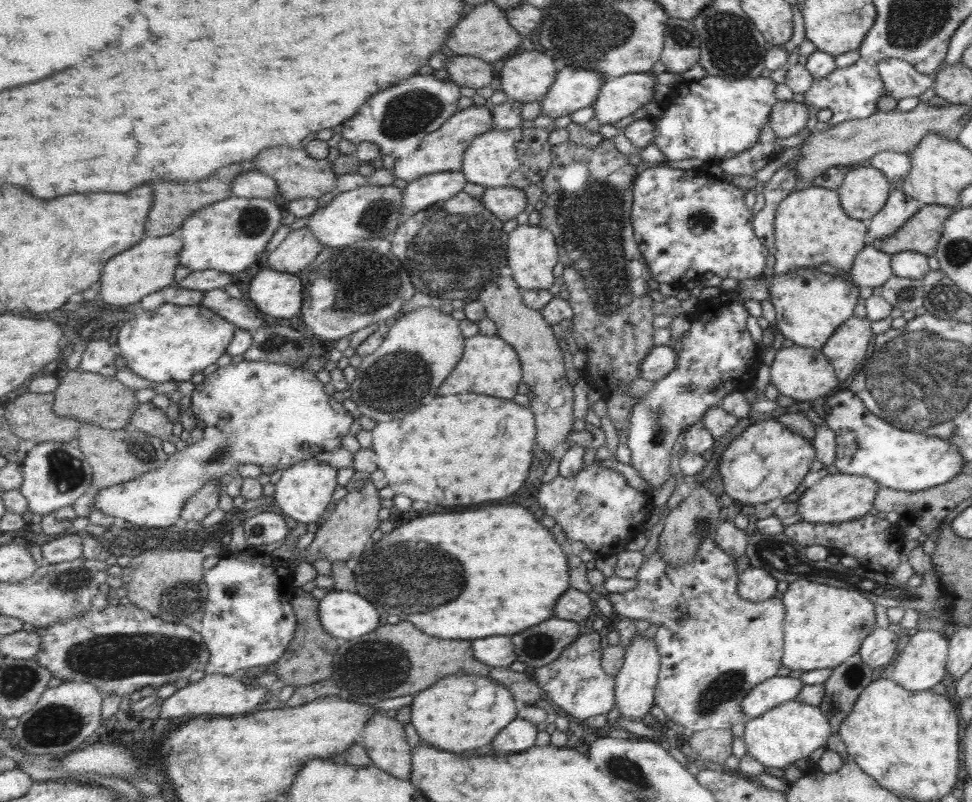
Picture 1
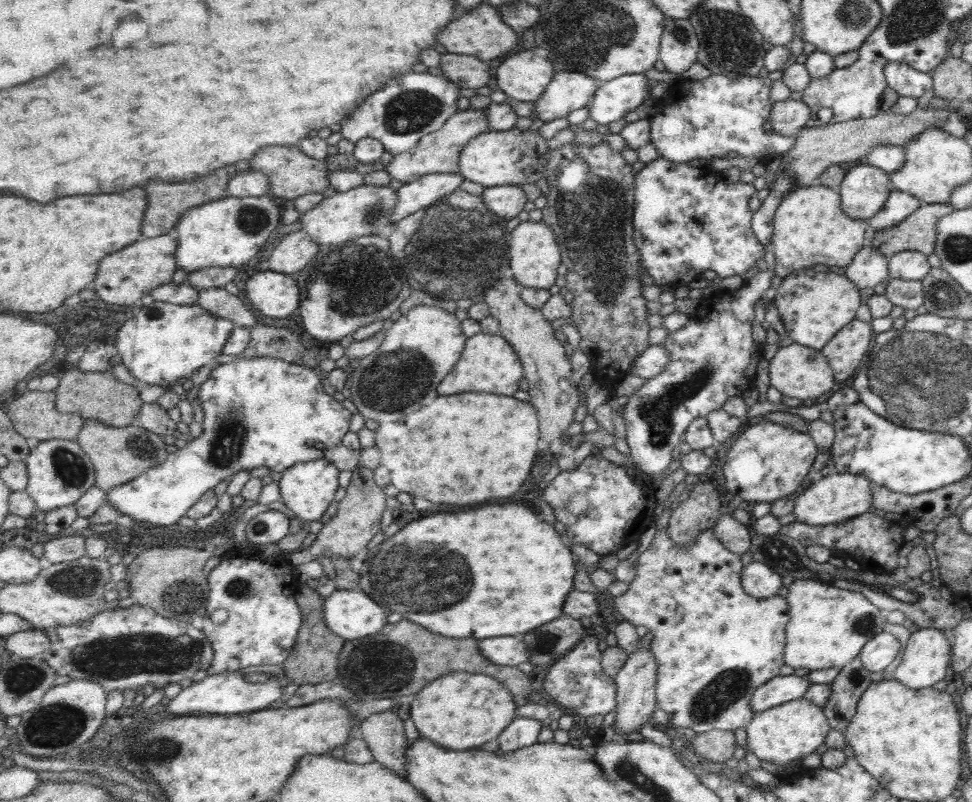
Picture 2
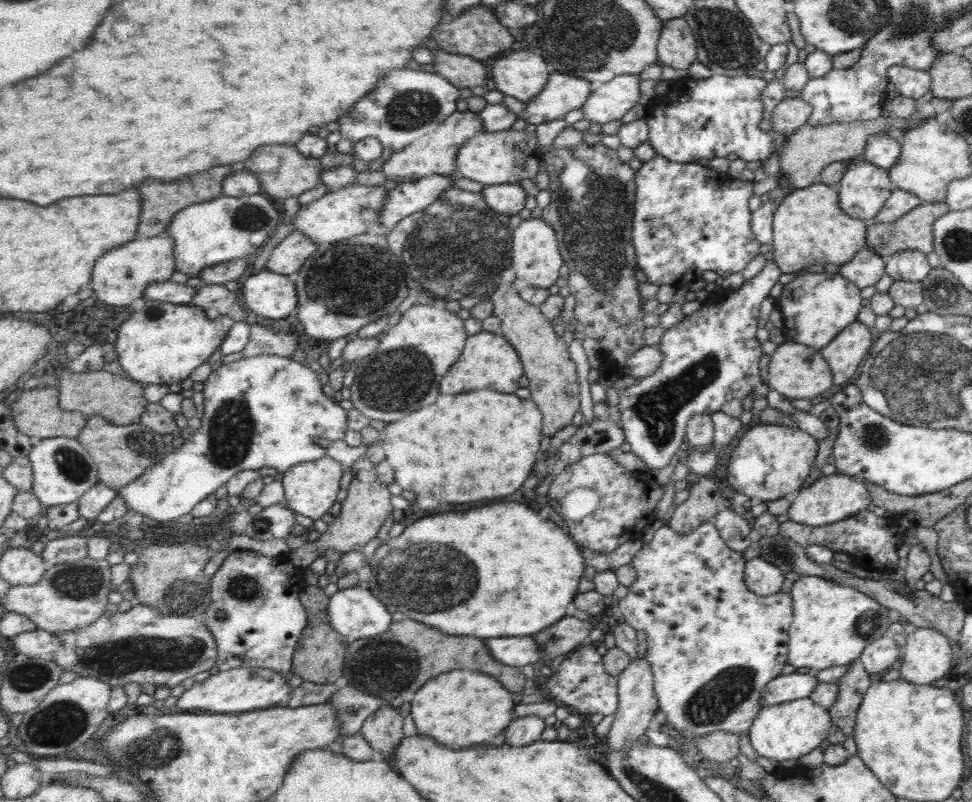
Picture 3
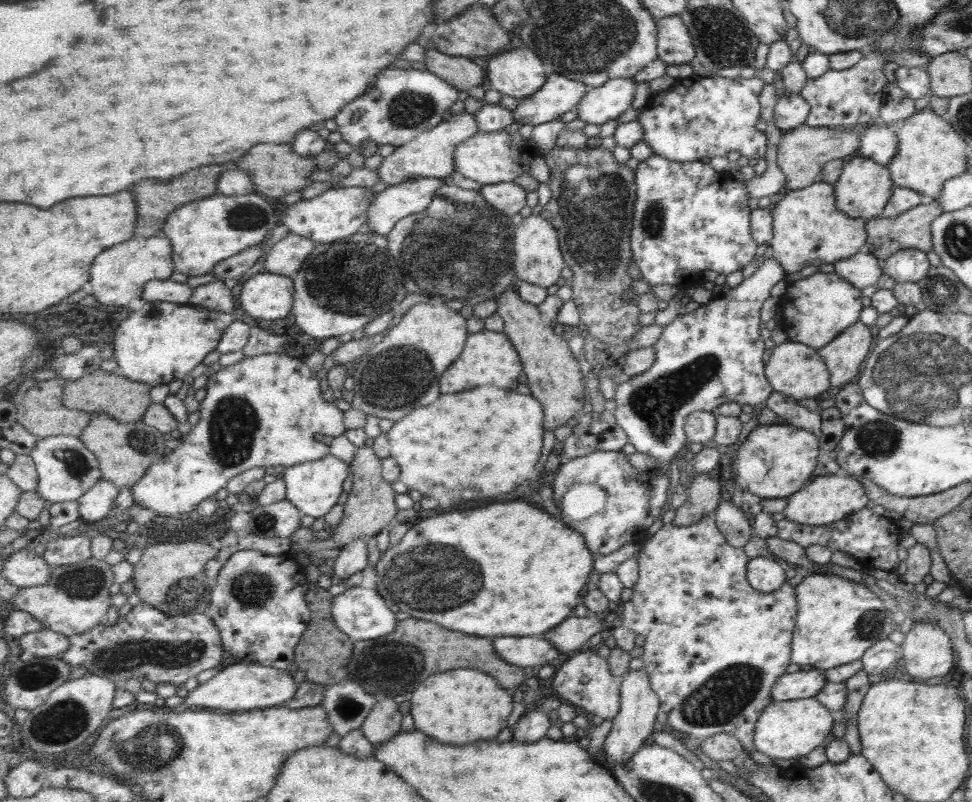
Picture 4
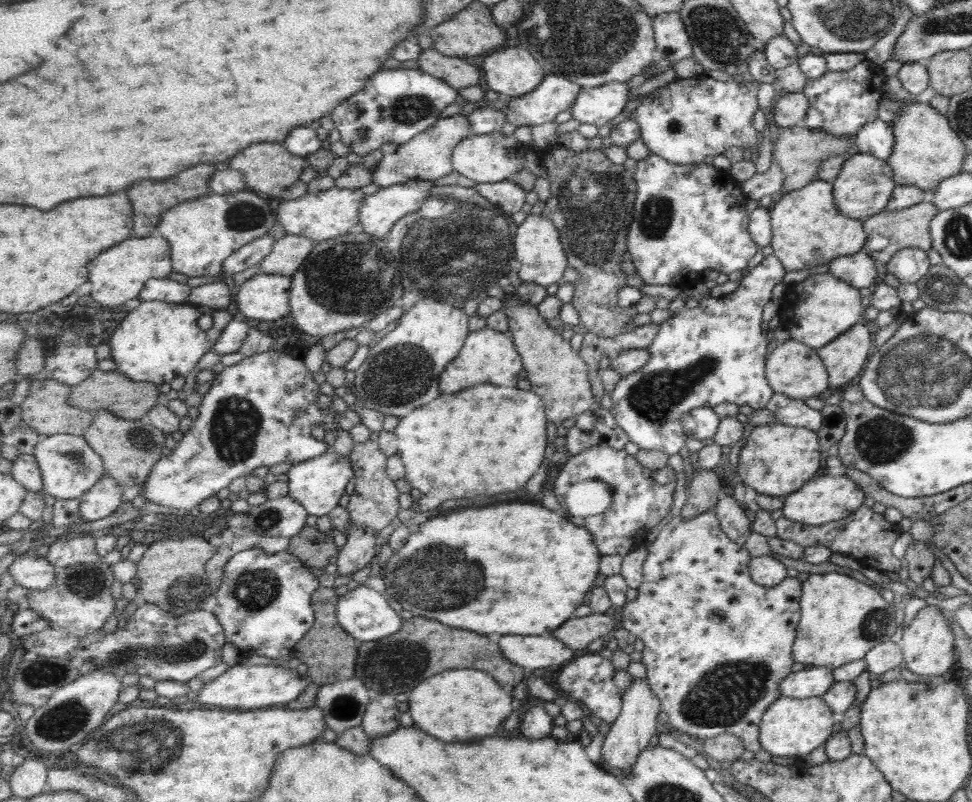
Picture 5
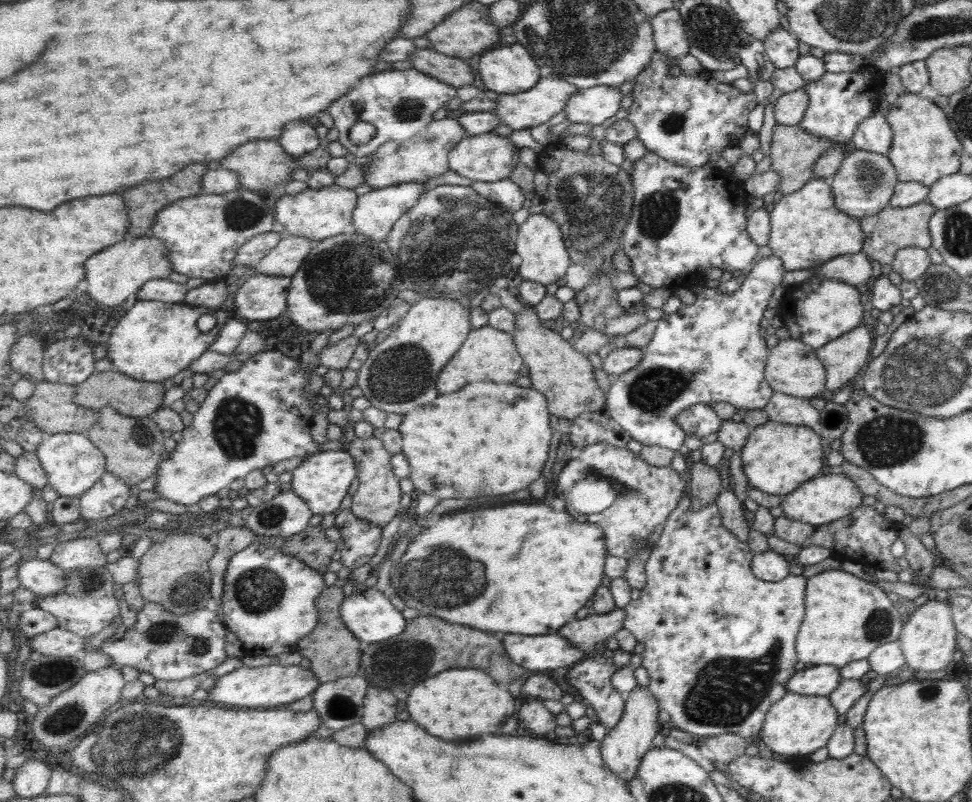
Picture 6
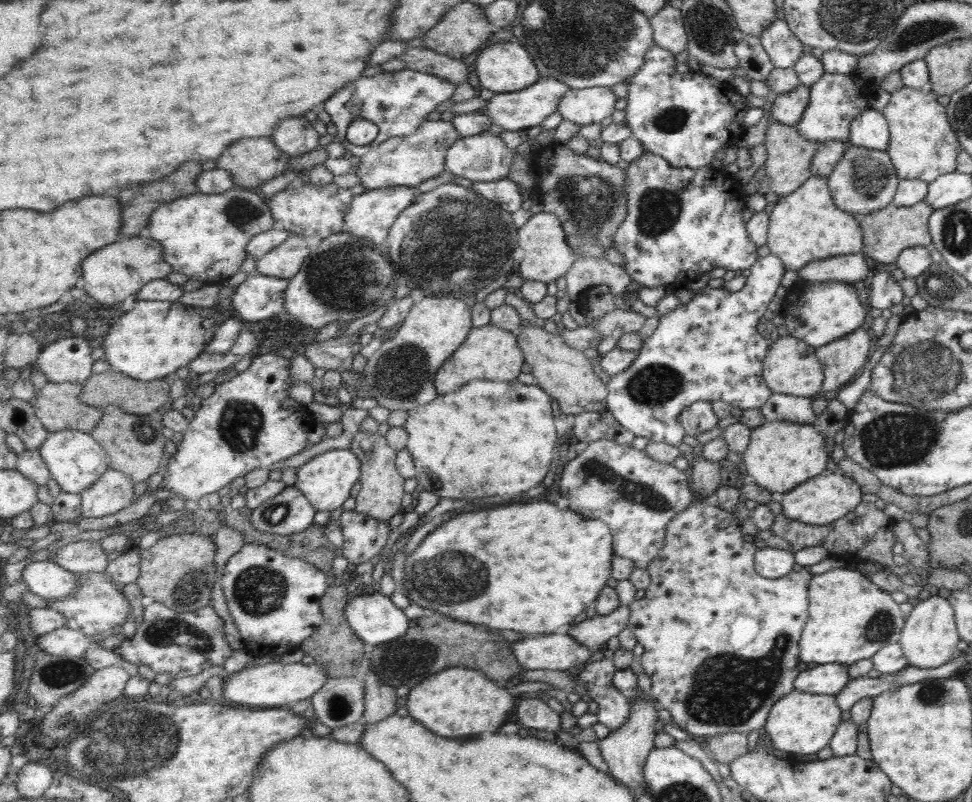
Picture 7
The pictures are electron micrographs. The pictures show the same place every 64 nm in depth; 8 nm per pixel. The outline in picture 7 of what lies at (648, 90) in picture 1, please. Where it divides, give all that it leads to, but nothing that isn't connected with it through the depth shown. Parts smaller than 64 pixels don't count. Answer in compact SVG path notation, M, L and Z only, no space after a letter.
M610 87L574 89L560 103L559 111L566 120L578 124L602 124L606 118L614 116L618 96Z

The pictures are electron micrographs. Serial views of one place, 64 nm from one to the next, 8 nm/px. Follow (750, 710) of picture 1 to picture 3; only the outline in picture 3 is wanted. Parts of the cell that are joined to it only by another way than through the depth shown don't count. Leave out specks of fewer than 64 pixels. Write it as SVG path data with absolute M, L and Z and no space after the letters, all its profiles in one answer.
M813 672L778 676L764 688L764 707L808 698L818 684L820 681L816 679Z

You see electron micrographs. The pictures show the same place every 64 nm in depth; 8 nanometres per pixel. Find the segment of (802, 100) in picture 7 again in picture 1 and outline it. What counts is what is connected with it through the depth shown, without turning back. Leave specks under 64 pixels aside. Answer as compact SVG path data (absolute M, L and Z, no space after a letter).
M793 100L777 101L773 105L768 124L776 137L788 138L807 128L808 108Z

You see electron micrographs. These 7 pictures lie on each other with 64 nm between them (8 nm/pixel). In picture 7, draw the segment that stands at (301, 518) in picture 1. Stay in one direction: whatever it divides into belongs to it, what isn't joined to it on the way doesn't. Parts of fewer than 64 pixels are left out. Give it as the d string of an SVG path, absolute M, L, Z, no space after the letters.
M334 449L316 455L298 468L299 479L295 486L310 499L318 511L338 510L352 496L356 482L363 479L363 460L350 449Z

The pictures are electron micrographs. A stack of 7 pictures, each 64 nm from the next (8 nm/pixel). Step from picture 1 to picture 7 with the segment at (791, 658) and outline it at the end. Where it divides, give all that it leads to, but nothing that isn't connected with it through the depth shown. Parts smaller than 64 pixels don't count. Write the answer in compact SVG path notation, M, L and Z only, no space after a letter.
M839 565L822 574L812 575L808 583L809 617L805 622L799 640L799 660L810 665L846 664L851 665L858 659L870 659L883 646L899 642L906 615L890 593L862 573L853 571L847 565Z

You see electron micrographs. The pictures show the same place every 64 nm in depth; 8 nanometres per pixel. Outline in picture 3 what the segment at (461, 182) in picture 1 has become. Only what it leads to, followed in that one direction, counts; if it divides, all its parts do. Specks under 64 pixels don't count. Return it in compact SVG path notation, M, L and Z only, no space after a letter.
M432 175L420 180L400 183L388 195L388 201L380 213L381 233L388 234L402 220L427 211L449 188L456 185L455 176Z

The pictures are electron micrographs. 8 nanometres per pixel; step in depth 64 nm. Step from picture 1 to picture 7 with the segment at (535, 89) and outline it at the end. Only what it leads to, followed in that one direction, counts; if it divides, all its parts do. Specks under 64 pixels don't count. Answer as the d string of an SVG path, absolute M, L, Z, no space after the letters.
M494 42L477 59L482 86L495 93L523 91L541 80L541 70L524 44Z

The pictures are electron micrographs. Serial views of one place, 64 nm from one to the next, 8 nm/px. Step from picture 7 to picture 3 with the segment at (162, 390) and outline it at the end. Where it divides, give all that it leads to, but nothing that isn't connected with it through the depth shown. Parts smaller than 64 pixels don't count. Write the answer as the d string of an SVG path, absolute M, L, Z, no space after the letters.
M106 370L89 373L73 373L61 371L59 389L62 392L60 400L62 407L68 410L78 410L86 416L103 416L114 424L128 425L141 422L144 411L147 410L148 398L144 394L146 384L134 381L128 376L113 374Z

